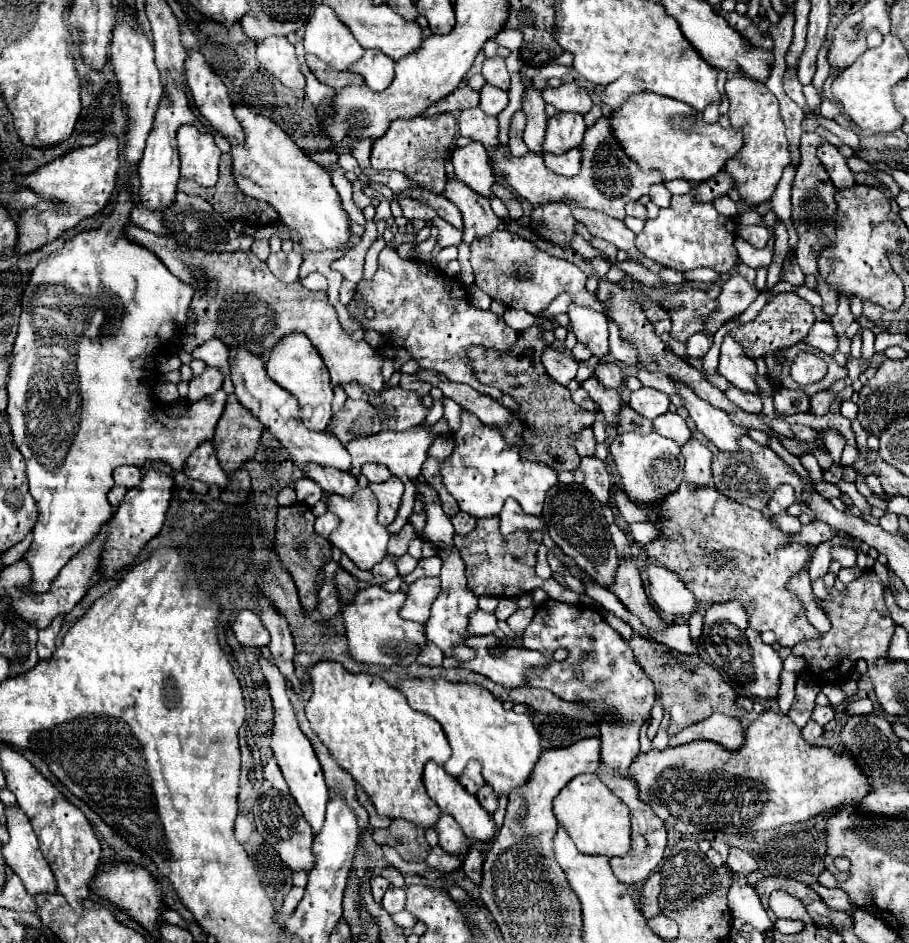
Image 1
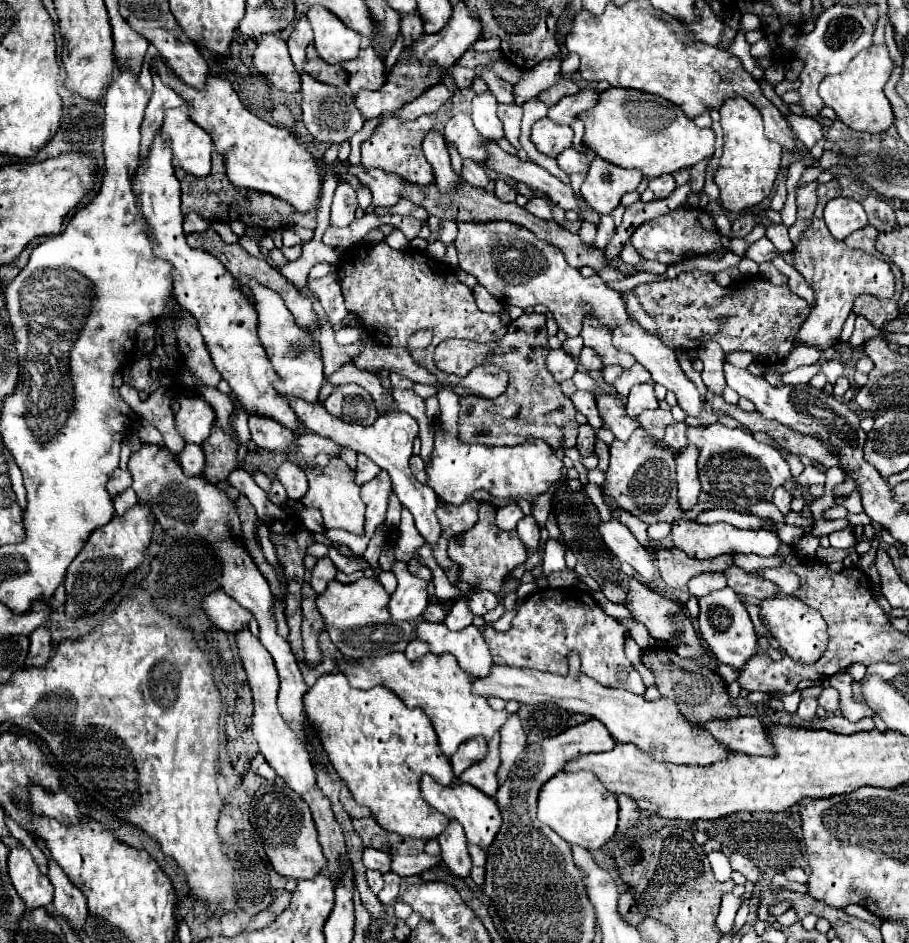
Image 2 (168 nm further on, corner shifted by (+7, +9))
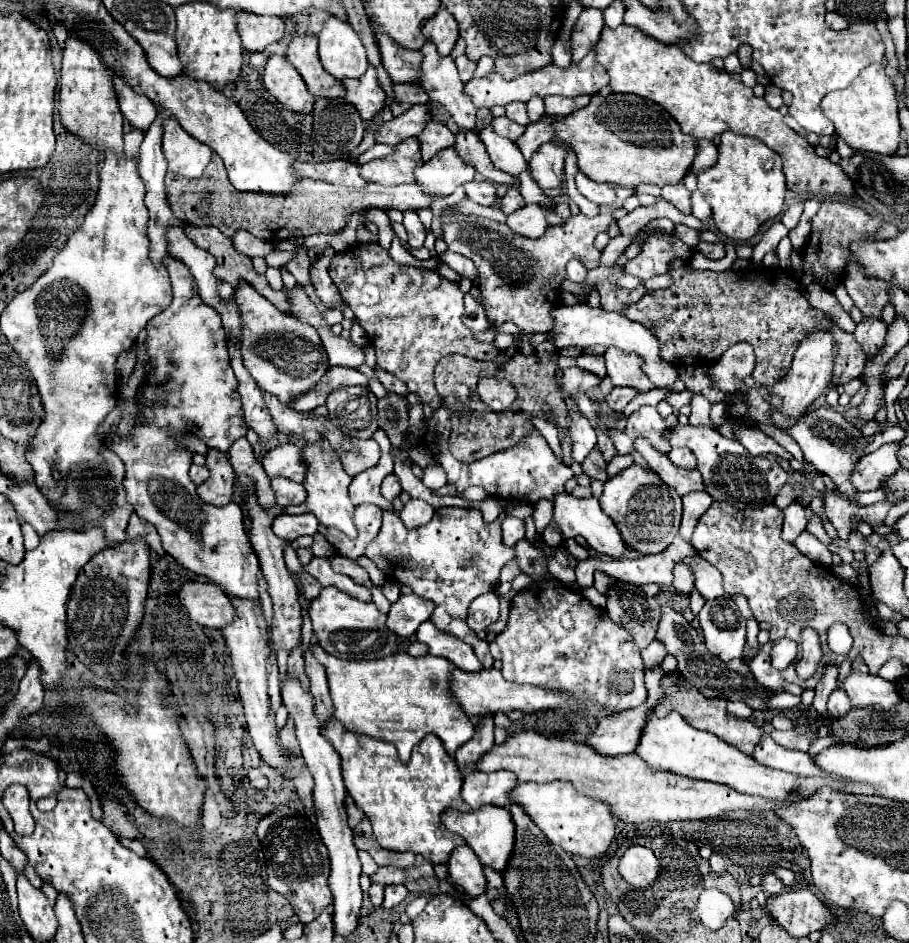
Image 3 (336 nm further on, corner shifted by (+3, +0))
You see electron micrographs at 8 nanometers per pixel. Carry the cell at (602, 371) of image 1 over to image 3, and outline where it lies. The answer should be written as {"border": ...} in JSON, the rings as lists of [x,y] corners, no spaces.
{"border":[[[582,354],[576,358],[578,366],[586,372],[596,374],[598,378],[606,378],[606,368],[604,368],[604,358],[602,356],[594,356],[594,354]]]}

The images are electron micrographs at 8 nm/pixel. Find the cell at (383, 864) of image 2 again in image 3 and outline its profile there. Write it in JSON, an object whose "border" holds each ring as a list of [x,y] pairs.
{"border":[[[358,850],[358,856],[360,856],[360,862],[362,862],[362,872],[366,876],[372,876],[378,870],[378,864],[366,852],[362,852],[362,850]]]}

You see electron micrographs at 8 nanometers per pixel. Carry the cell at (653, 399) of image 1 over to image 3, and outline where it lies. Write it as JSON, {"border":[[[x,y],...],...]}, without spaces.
{"border":[[[640,406],[636,412],[632,412],[626,420],[626,434],[630,438],[636,436],[646,436],[656,450],[668,454],[670,452],[670,444],[662,440],[660,432],[666,428],[664,418],[658,414],[656,406]]]}

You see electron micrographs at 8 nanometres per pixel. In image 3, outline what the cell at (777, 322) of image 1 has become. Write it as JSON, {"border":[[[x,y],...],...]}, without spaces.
{"border":[[[676,260],[670,274],[674,278],[670,288],[642,296],[624,314],[654,332],[660,340],[662,356],[672,364],[708,364],[718,360],[732,344],[748,342],[756,357],[752,376],[758,384],[768,386],[786,376],[800,340],[818,328],[828,328],[838,345],[835,346],[832,383],[837,386],[862,375],[867,358],[855,336],[824,320],[824,312],[808,304],[800,284],[786,272],[754,270],[736,274],[732,270],[686,270],[686,264]]]}

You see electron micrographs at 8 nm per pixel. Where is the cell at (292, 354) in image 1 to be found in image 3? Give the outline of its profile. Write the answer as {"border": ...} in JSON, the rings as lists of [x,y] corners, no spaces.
{"border":[[[240,282],[240,288],[236,290],[236,300],[242,310],[242,326],[244,326],[240,346],[242,360],[246,370],[258,382],[260,390],[278,396],[284,404],[290,404],[292,400],[314,388],[330,368],[318,332],[312,326],[302,324],[290,314],[284,314],[278,308],[274,308],[274,304],[270,304],[246,282]]]}

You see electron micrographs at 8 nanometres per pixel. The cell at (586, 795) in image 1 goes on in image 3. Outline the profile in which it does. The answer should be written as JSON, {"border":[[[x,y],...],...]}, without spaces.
{"border":[[[520,782],[510,792],[510,800],[518,802],[530,814],[534,824],[548,836],[548,840],[562,846],[570,854],[594,858],[604,854],[614,840],[616,818],[612,816],[610,806],[578,792],[570,782]]]}

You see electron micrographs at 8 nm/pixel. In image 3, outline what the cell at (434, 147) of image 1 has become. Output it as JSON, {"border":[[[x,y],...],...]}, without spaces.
{"border":[[[412,136],[394,146],[394,152],[386,158],[376,158],[360,166],[360,176],[382,186],[398,186],[404,182],[414,182],[414,168],[422,166],[420,144]]]}

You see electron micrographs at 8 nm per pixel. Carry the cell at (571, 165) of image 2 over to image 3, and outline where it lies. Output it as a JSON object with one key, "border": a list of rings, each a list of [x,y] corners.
{"border":[[[580,170],[576,172],[576,186],[578,186],[580,194],[586,196],[588,200],[592,200],[594,204],[614,204],[616,202],[616,194],[610,184],[594,182],[586,174],[582,174]]]}

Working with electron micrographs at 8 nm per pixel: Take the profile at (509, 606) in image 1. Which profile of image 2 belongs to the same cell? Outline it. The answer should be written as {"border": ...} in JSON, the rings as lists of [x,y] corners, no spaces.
{"border":[[[476,591],[472,595],[462,595],[460,599],[468,601],[468,607],[474,615],[484,615],[486,611],[492,611],[498,605],[494,593],[490,593],[490,591]]]}

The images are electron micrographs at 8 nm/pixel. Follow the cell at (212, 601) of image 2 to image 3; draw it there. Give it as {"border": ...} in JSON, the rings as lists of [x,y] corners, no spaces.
{"border":[[[186,582],[180,588],[180,600],[190,618],[200,626],[222,630],[226,624],[234,622],[234,606],[216,584]]]}

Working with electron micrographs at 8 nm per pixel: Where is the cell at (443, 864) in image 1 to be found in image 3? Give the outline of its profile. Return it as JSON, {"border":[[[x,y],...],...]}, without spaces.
{"border":[[[382,866],[372,876],[372,882],[378,882],[382,886],[388,886],[388,884],[404,884],[404,880],[406,880],[406,870],[404,868],[394,868],[394,866]]]}

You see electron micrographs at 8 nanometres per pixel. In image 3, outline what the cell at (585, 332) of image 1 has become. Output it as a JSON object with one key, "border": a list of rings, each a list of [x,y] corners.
{"border":[[[606,348],[604,360],[606,360],[608,378],[612,380],[614,386],[632,386],[640,392],[654,388],[654,384],[648,380],[648,376],[640,370],[642,360],[638,360],[638,362],[636,362],[636,358],[630,360],[630,356],[618,348]]]}

